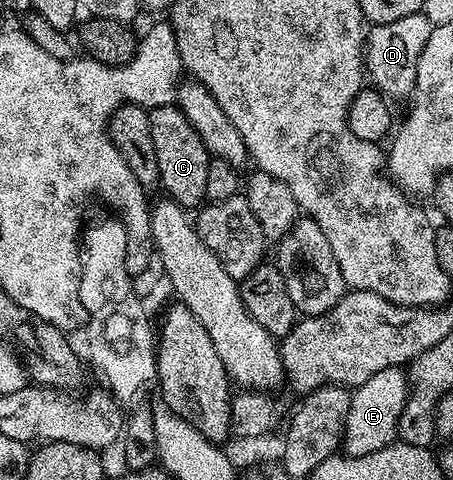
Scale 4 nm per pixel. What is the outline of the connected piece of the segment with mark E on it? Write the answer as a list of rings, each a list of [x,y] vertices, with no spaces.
[[[400,367],[377,371],[373,379],[365,379],[365,383],[358,385],[351,394],[348,421],[343,431],[341,449],[346,456],[373,455],[396,440],[408,388],[408,374]]]

